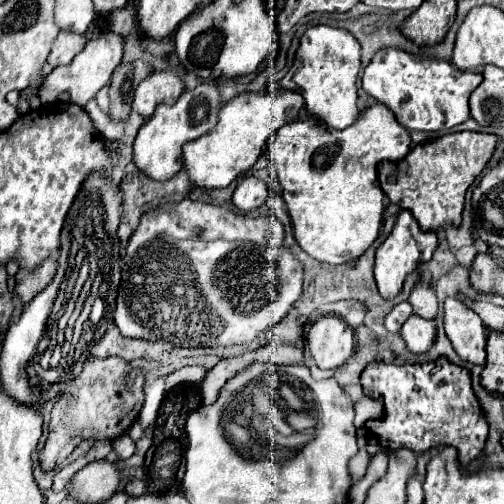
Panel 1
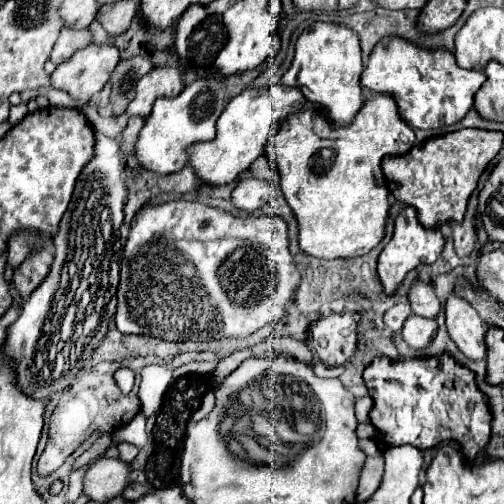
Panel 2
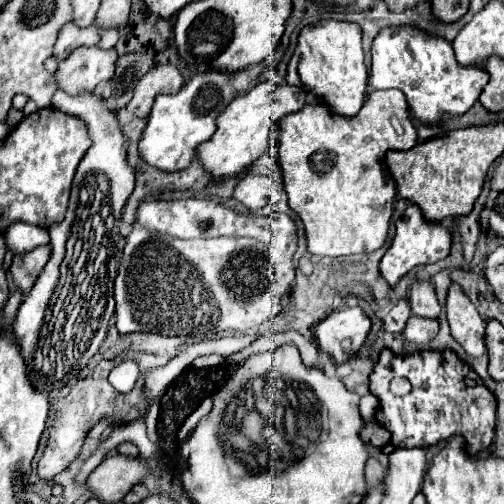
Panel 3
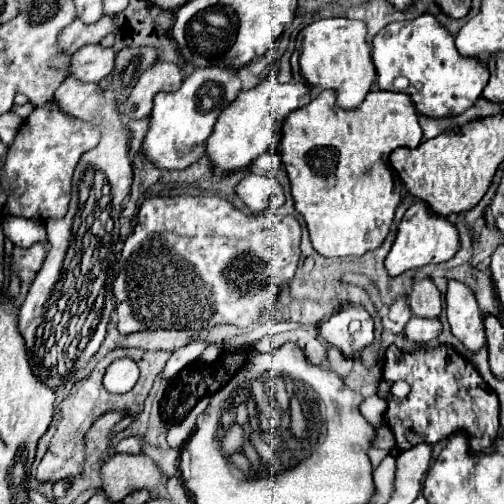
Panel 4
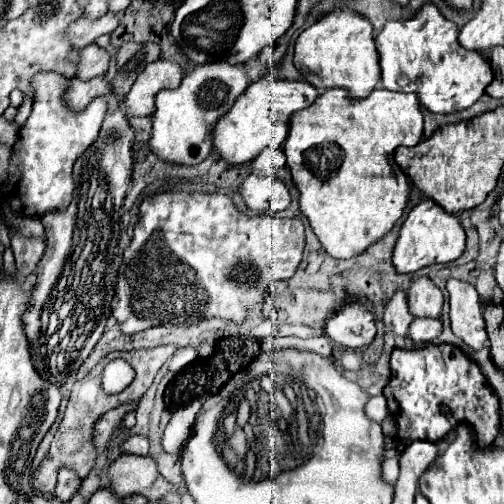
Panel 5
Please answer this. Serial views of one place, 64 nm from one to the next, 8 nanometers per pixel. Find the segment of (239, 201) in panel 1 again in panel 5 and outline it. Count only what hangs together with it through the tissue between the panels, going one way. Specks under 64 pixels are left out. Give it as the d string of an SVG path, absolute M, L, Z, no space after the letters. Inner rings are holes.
M250 174L240 186L240 194L242 194L246 206L250 210L254 210L256 214L282 212L292 202L290 190L286 188L286 184L272 176Z

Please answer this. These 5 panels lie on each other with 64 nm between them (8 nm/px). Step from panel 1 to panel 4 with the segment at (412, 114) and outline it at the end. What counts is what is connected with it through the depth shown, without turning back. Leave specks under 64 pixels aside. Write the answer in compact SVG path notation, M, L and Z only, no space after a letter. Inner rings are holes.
M422 14L414 20L392 22L372 40L372 58L378 72L376 84L382 90L394 90L394 80L406 76L410 86L404 90L410 94L416 110L426 116L456 116L466 112L488 84L490 72L478 58L462 56L454 46L454 36L432 14Z

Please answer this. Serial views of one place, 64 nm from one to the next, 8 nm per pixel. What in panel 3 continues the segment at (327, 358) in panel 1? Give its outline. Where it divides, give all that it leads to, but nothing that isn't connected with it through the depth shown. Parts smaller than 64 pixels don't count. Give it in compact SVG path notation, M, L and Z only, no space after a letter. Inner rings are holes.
M344 308L326 316L314 336L324 352L334 356L336 364L348 362L368 340L370 318L362 308Z

